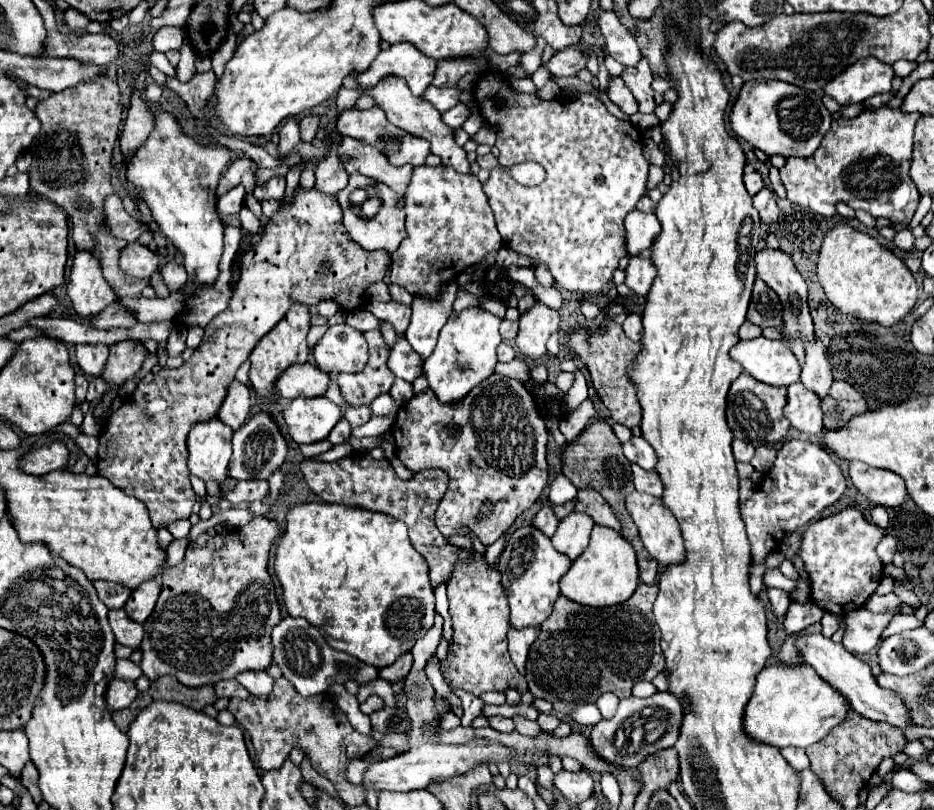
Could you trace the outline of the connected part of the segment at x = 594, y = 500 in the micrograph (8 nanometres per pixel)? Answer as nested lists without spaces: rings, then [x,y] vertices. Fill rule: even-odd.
[[[580,490],[576,496],[576,508],[574,510],[592,516],[592,520],[600,526],[620,530],[618,518],[614,516],[614,512],[606,504],[606,500],[602,500],[602,496],[598,496],[598,492],[594,492],[594,490]]]

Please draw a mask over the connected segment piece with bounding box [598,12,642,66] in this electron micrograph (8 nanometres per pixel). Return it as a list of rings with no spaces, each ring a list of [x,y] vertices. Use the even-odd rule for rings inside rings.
[[[600,12],[598,28],[606,40],[606,52],[624,66],[638,64],[640,50],[634,36],[620,24],[614,12]]]

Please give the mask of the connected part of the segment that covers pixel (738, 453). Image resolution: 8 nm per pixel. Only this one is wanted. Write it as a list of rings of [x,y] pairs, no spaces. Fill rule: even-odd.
[[[734,438],[732,442],[732,452],[734,452],[734,458],[740,460],[740,462],[750,462],[752,456],[754,456],[754,446],[752,444],[746,444],[744,440],[740,438]]]

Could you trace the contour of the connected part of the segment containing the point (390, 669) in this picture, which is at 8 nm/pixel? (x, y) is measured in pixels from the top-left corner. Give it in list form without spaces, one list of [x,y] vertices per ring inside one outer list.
[[[406,652],[406,654],[402,654],[394,664],[382,668],[382,670],[380,670],[380,678],[388,680],[390,684],[394,684],[394,682],[406,678],[408,672],[410,672],[410,668],[412,668],[412,654]]]

